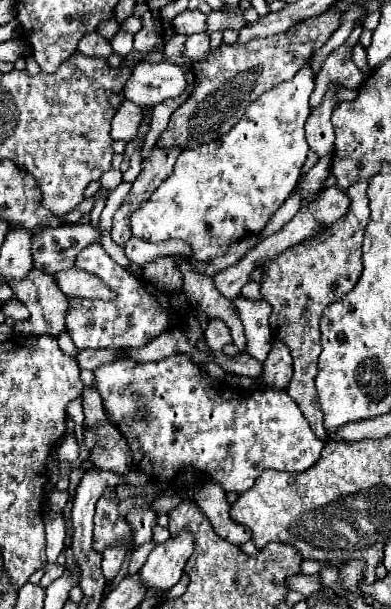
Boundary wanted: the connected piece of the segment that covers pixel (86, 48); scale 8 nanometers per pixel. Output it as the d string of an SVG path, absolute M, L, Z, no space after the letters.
M91 32L79 40L77 52L85 54L85 56L95 56L95 58L109 58L113 54L113 48L111 48L109 40L103 38L99 32Z

